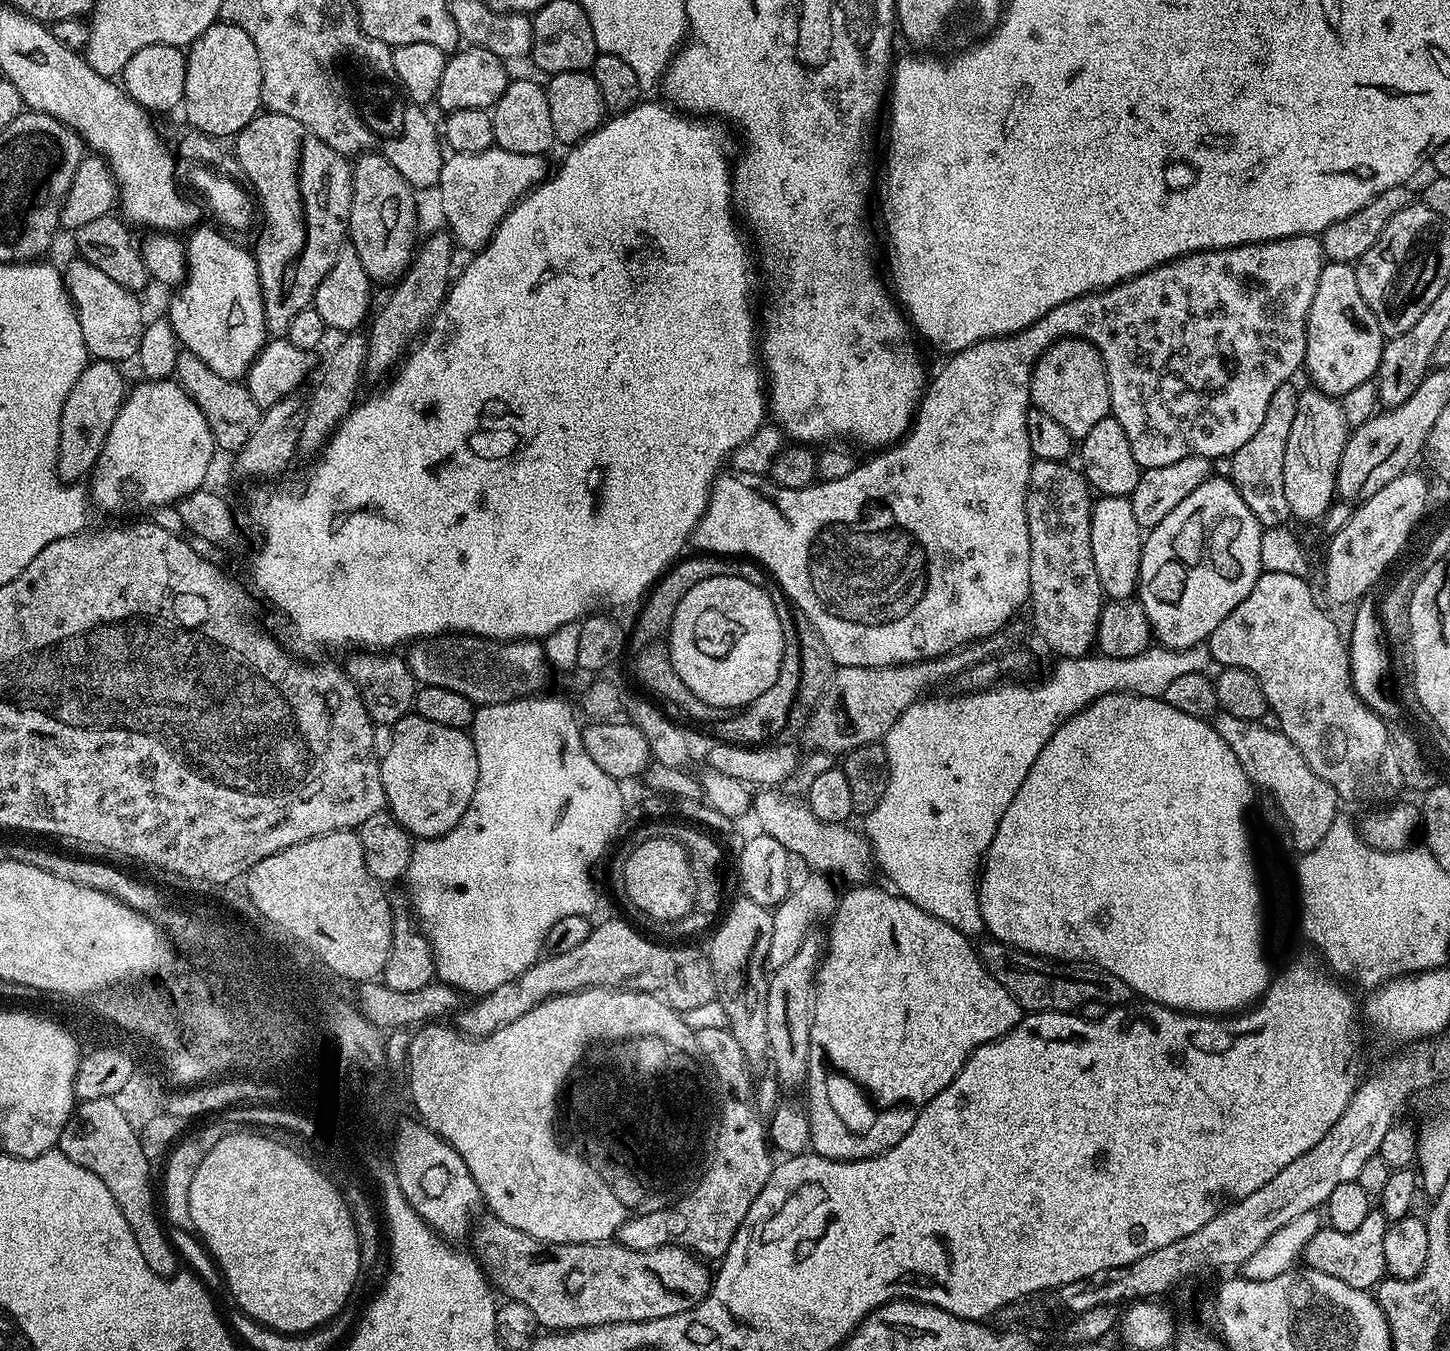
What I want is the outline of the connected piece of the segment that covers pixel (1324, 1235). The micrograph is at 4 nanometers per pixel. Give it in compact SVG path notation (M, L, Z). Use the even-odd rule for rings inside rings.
M1371 1210L1363 1219L1361 1228L1349 1233L1339 1233L1334 1228L1322 1226L1305 1246L1303 1263L1322 1274L1330 1274L1330 1278L1338 1278L1338 1282L1346 1282L1346 1286L1375 1289L1386 1276L1386 1253L1382 1242L1386 1238L1388 1225L1383 1212Z

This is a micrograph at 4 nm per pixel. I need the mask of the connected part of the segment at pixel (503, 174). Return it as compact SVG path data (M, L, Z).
M495 146L481 152L452 152L442 166L438 187L442 192L446 228L453 241L459 247L461 244L464 248L472 248L471 250L485 248L505 214L549 175L550 167L546 161L544 156L514 154L514 150L502 150Z

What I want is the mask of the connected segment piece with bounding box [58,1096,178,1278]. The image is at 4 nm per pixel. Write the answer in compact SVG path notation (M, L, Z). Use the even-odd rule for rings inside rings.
M113 1097L79 1101L73 1107L72 1117L68 1119L62 1130L58 1150L66 1154L70 1162L78 1162L78 1166L98 1174L98 1178L106 1182L106 1190L114 1194L114 1202L118 1202L118 1210L122 1210L122 1218L126 1218L126 1226L130 1226L130 1234L134 1234L134 1242L138 1242L138 1250L142 1250L142 1258L146 1258L146 1266L150 1266L150 1270L154 1270L154 1274L159 1276L167 1278L173 1275L177 1271L178 1253L168 1240L168 1233L162 1223L162 1216L158 1211L157 1193L156 1196L152 1193L153 1161L148 1160L142 1154L139 1131L126 1122L126 1118L115 1105Z

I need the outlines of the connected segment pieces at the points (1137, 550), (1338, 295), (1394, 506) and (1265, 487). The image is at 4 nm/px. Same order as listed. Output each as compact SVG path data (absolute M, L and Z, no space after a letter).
M1100 496L1092 505L1090 518L1090 550L1094 553L1094 570L1098 570L1098 582L1105 597L1127 600L1137 595L1140 586L1140 559L1144 549L1144 536L1134 518L1132 501L1127 496Z
M1325 263L1322 278L1318 278L1318 290L1314 290L1314 302L1310 302L1310 314L1306 322L1306 354L1303 367L1315 387L1328 396L1342 397L1354 386L1375 377L1385 336L1378 326L1378 318L1366 306L1362 290L1358 290L1356 269L1351 264Z
M1409 470L1363 501L1353 511L1350 522L1330 536L1328 553L1324 556L1324 592L1334 603L1352 606L1361 599L1360 592L1376 579L1376 573L1400 547L1405 534L1410 534L1409 524L1413 524L1417 514L1424 514L1429 497L1427 482L1416 470Z
M1289 382L1274 390L1270 406L1266 406L1266 418L1258 426L1254 438L1242 446L1230 458L1232 485L1242 494L1242 502L1250 506L1250 514L1260 523L1261 529L1279 528L1289 523L1292 511L1286 502L1286 486L1282 486L1282 458L1286 458L1286 442L1290 438L1290 426L1294 426L1294 414L1298 414L1300 392L1295 383Z

